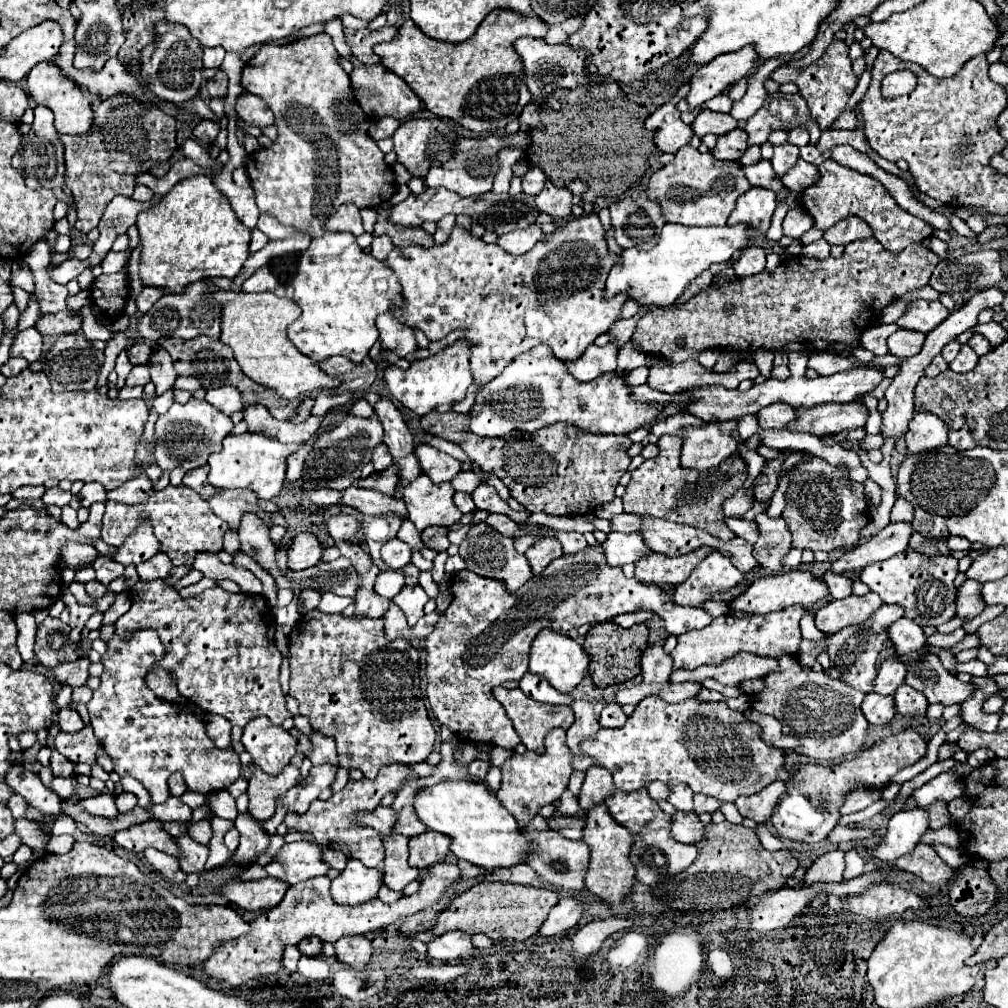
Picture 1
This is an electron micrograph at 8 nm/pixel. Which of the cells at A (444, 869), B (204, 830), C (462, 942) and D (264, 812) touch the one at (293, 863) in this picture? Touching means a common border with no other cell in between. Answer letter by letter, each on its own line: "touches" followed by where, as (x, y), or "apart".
A: touches (307, 879)
B: apart
C: apart
D: apart

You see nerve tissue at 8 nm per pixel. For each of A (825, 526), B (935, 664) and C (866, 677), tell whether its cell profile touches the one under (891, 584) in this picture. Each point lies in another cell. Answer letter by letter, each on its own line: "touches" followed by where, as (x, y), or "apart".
A: apart
B: apart
C: touches (897, 604)

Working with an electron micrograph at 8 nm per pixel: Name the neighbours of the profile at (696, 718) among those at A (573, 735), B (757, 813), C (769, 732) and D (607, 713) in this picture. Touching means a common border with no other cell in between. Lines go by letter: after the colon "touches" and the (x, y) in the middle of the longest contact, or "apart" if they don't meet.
A: touches (584, 740)
B: touches (760, 790)
C: touches (760, 734)
D: touches (616, 727)

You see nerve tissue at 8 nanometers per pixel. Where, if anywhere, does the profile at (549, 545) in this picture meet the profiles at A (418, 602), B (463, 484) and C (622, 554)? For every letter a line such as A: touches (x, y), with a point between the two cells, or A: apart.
A: apart
B: apart
C: apart

